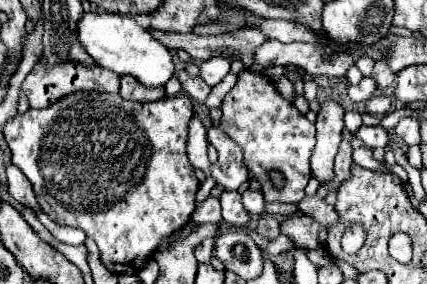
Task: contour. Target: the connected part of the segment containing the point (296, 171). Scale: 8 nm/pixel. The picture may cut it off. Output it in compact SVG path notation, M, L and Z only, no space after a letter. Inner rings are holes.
M243 70L237 76L237 82L239 84L227 92L221 104L223 116L217 122L217 128L241 146L243 162L259 180L265 202L301 202L309 182L309 156L315 146L315 124L287 102L265 74ZM271 168L281 170L285 176L285 186L281 190L275 190L267 178Z

